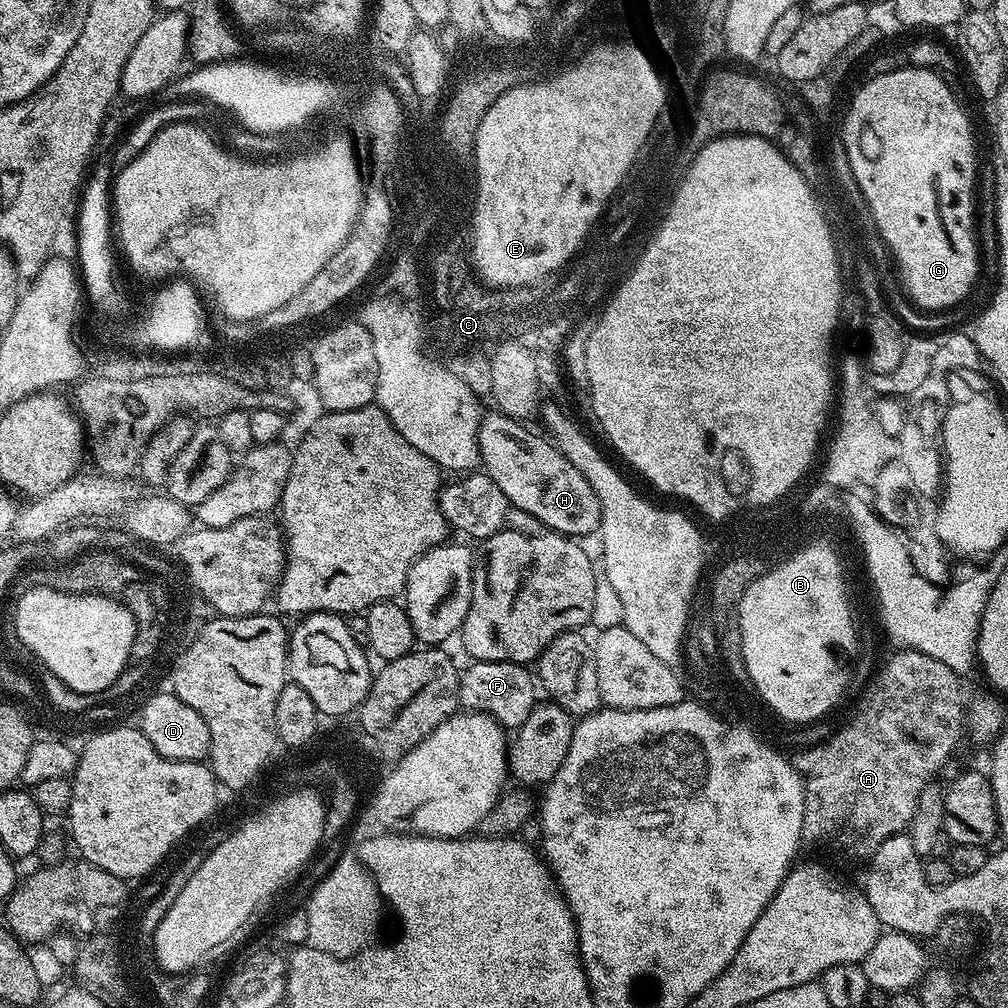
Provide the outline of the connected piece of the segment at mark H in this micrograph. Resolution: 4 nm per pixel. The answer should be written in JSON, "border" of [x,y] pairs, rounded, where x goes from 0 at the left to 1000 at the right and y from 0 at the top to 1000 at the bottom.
{"border":[[[488,407],[485,413],[481,412],[473,427],[473,442],[476,446],[476,460],[485,474],[494,478],[494,486],[502,490],[505,501],[514,506],[522,506],[530,514],[536,516],[541,525],[554,528],[564,534],[579,534],[592,527],[595,523],[595,499],[591,493],[589,482],[581,478],[581,474],[567,459],[563,456],[547,436],[539,437],[531,433],[517,418],[501,413],[495,407]]]}

